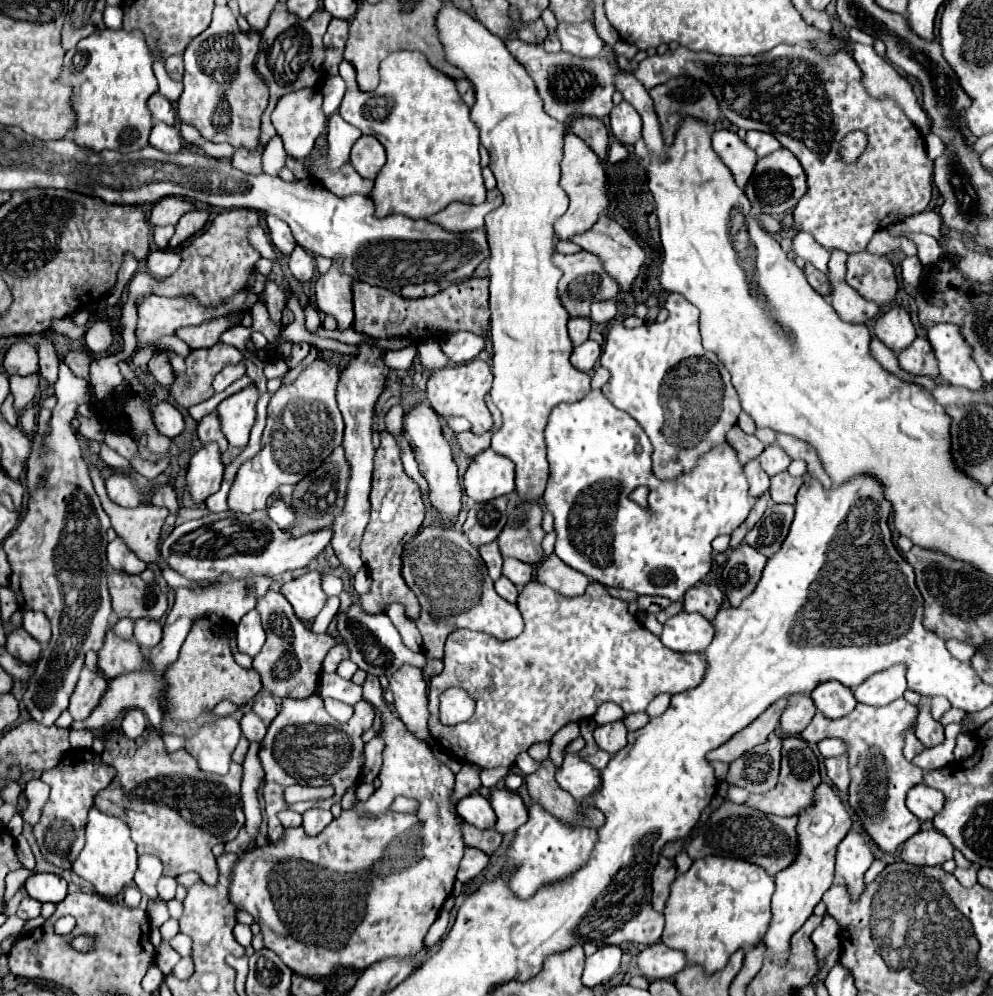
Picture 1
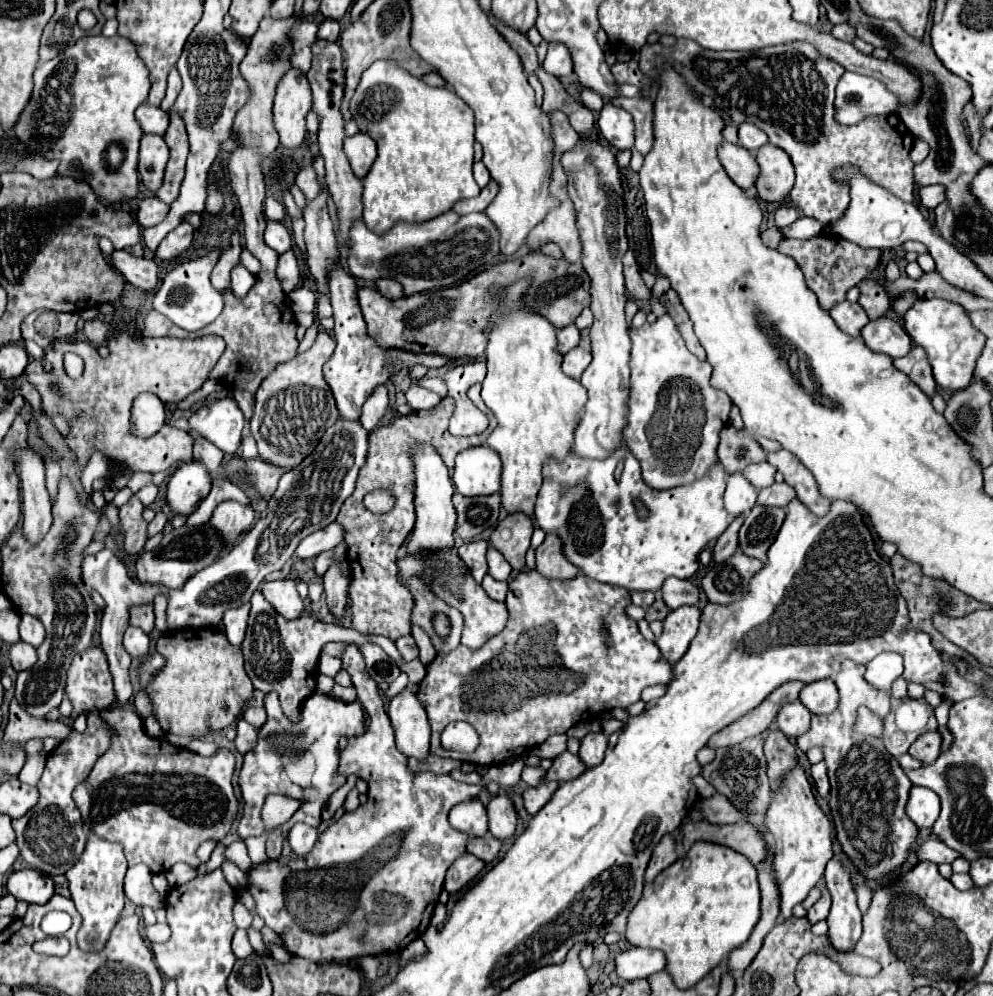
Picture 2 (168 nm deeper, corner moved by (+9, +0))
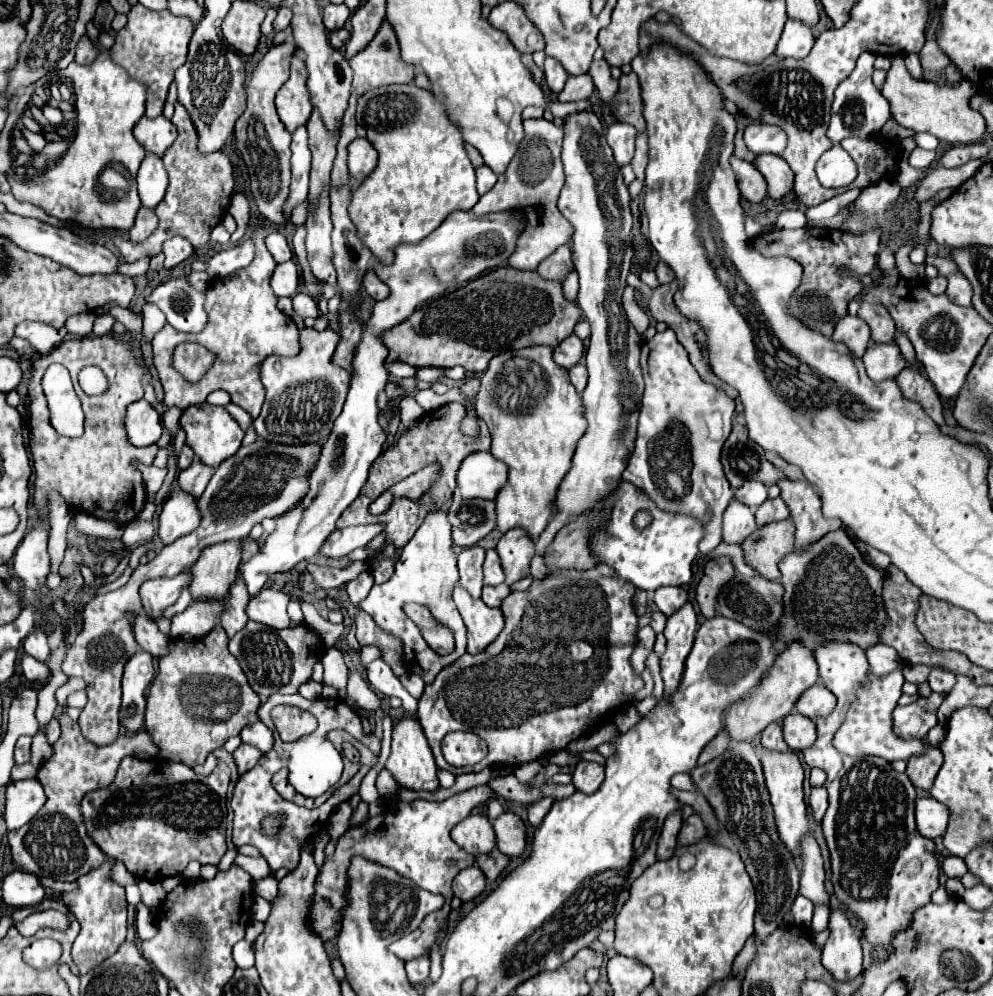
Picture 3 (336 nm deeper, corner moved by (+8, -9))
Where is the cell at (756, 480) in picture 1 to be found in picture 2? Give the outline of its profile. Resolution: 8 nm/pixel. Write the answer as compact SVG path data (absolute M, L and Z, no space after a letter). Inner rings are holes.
M741 472L727 476L725 508L731 516L739 516L751 510L757 502L757 494L759 490L755 490L755 486L751 486L751 482L747 482L747 478L743 478Z

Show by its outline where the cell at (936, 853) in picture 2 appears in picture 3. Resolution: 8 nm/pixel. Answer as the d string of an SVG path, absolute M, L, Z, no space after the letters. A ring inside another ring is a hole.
M950 855L950 857L946 857L944 863L942 863L942 871L944 871L948 877L956 877L956 879L960 879L960 877L968 871L968 867L966 867L964 859Z

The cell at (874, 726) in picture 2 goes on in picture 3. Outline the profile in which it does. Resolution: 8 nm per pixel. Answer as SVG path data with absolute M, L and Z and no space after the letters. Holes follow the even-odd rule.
M898 667L896 671L876 679L872 673L868 673L868 685L856 687L856 701L852 703L852 707L848 709L846 721L840 725L840 729L834 735L834 747L850 757L858 757L858 755L874 755L874 757L882 757L886 761L898 761L904 759L908 761L912 755L924 755L926 749L930 747L930 743L926 739L902 739L892 731L892 711L898 705L898 699L902 695L902 683L904 683L904 675L902 675L902 667Z

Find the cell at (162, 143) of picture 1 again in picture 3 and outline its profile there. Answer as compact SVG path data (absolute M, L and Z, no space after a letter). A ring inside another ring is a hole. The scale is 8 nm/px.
M146 153L138 169L136 181L138 181L138 195L142 201L142 207L154 209L162 201L168 187L168 175L162 159L152 153Z

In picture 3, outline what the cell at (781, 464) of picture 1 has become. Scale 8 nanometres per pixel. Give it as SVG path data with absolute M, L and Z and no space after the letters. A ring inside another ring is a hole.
M746 481L740 489L736 489L734 499L740 499L740 503L748 507L758 507L768 499L768 489L760 481Z

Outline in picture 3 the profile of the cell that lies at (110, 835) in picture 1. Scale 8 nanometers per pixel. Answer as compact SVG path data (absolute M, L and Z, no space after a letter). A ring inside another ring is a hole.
M104 863L100 869L90 871L78 879L80 889L74 893L64 893L62 901L70 909L70 913L80 921L82 929L72 945L72 959L80 973L88 973L98 967L104 959L114 955L118 947L126 939L126 899L124 887L110 881L112 863Z

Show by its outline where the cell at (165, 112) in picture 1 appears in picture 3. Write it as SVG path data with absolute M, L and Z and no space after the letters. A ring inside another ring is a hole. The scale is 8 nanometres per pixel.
M142 117L134 127L134 137L146 151L162 157L176 139L176 127L166 117Z

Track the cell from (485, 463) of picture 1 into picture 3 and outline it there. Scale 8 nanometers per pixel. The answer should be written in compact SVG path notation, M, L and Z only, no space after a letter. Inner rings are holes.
M472 453L468 455L458 471L458 489L462 493L464 499L494 499L500 491L500 487L504 487L508 479L508 467L506 463L494 459L490 453Z

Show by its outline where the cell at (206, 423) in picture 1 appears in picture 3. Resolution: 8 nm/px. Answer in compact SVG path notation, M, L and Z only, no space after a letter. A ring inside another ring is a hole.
M196 459L188 469L180 471L180 475L178 475L178 487L198 499L204 493L206 485L208 485L208 481L212 477L212 473L214 473L212 467L204 465L204 463L200 463Z

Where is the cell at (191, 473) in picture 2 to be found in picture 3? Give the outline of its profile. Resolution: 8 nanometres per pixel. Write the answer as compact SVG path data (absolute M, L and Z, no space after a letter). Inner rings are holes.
M174 489L172 495L166 499L158 521L158 537L164 545L174 543L178 537L192 533L200 525L196 499L180 489Z

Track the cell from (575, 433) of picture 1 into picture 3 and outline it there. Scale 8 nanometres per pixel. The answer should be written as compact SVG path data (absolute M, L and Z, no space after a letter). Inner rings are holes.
M622 483L618 491L602 503L602 509L608 529L592 535L592 551L598 561L608 563L620 579L626 579L644 591L656 591L658 587L668 585L680 587L692 579L692 561L698 555L698 541L704 535L702 525L694 517L660 511L648 501L644 491L632 483ZM638 511L648 511L652 515L652 523L644 529L634 525L634 515Z

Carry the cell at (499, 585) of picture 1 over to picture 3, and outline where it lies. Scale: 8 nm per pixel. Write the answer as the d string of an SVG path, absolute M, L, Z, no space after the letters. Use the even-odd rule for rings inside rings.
M506 583L502 585L496 585L496 587L484 587L482 589L482 601L488 605L488 607L500 607L502 601L510 595L510 589Z

